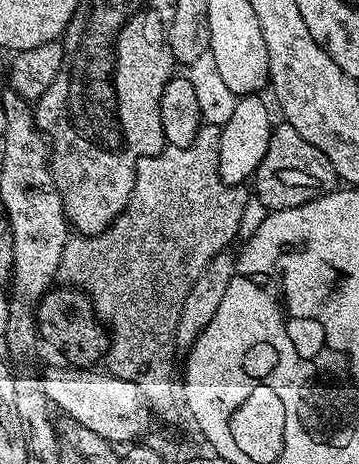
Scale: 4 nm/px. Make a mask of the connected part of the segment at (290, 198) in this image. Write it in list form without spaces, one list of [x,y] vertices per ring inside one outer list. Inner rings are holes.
[[[281,123],[274,125],[269,138],[269,150],[265,150],[265,158],[261,158],[261,166],[257,166],[253,177],[253,196],[264,204],[267,212],[289,210],[293,206],[301,206],[305,202],[313,202],[318,196],[334,192],[337,177],[333,170],[333,162],[317,150],[310,142],[305,142],[293,126]]]

